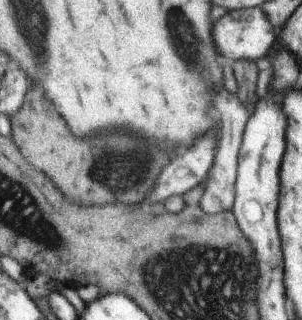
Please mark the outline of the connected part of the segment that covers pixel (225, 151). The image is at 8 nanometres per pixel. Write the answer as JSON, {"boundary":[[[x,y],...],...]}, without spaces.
{"boundary":[[[222,88],[216,94],[215,110],[218,110],[222,124],[221,134],[219,136],[220,144],[218,144],[214,166],[210,168],[208,178],[206,178],[206,184],[204,184],[206,186],[206,192],[200,198],[200,208],[210,216],[216,216],[225,211],[233,211],[234,204],[236,203],[236,180],[238,179],[239,155],[244,132],[251,116],[250,110],[246,108],[246,104],[236,94],[228,92],[226,88]]]}

